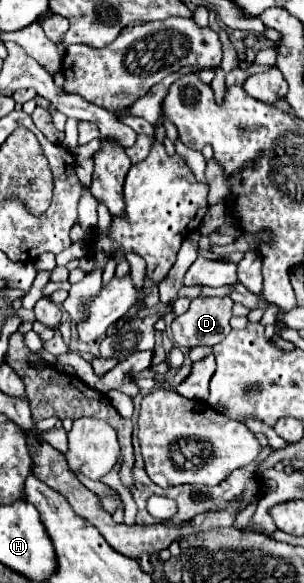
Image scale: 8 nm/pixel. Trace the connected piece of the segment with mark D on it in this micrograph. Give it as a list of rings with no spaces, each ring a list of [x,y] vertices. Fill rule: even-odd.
[[[197,297],[197,299],[193,299],[189,311],[175,317],[175,321],[171,325],[175,343],[185,349],[191,349],[197,345],[209,345],[209,347],[217,345],[231,331],[231,325],[229,325],[231,307],[233,307],[233,301],[229,297]]]

